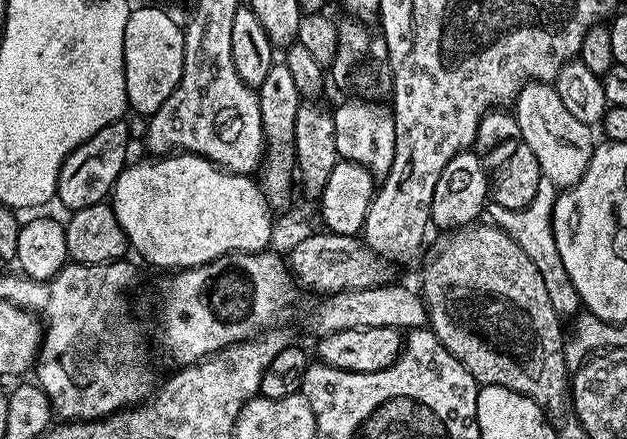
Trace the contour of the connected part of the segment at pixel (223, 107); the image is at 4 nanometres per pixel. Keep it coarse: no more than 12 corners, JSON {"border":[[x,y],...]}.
{"border":[[188,58],[147,119],[149,155],[232,174],[264,161],[257,91],[230,58]]}

